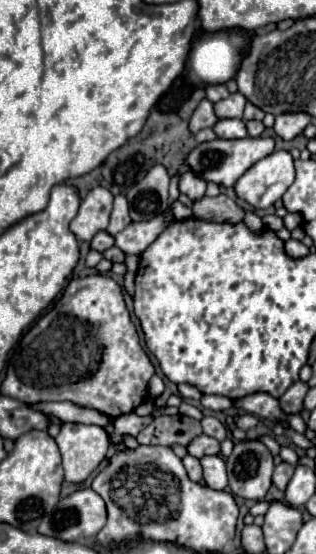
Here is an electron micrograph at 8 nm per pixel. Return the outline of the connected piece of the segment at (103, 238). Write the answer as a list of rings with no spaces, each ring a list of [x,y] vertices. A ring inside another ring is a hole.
[[[99,232],[93,240],[91,240],[91,250],[97,250],[97,252],[105,252],[107,248],[113,246],[113,236],[107,234],[107,232]]]

